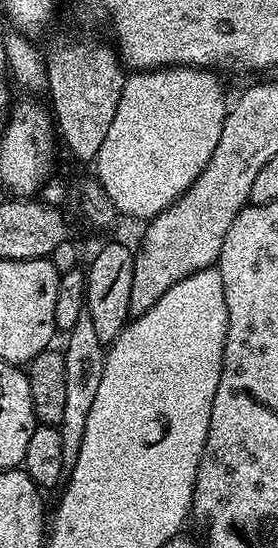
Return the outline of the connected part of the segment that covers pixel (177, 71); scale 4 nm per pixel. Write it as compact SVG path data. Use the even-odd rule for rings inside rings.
M160 67L136 71L126 77L115 117L95 159L96 179L118 213L123 212L142 222L150 221L177 201L201 174L222 135L223 120L229 107L213 74L216 73L198 67Z

